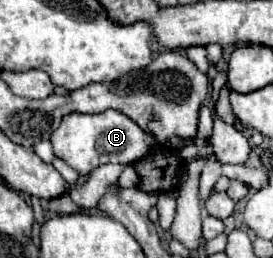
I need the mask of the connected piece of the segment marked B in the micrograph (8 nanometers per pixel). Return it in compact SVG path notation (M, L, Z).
M112 108L98 114L72 112L62 120L58 130L54 130L50 140L54 146L54 154L66 160L80 174L84 174L86 170L94 170L100 164L130 164L148 154L156 144L152 134L144 132L134 120Z

